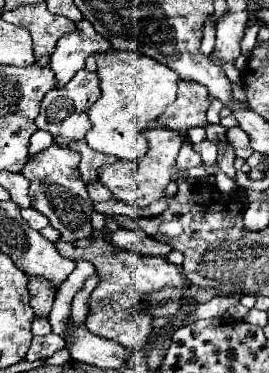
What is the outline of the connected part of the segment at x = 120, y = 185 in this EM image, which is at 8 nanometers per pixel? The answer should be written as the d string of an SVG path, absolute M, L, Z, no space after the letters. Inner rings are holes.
M150 127L150 129L146 129L144 137L150 143L150 151L148 151L146 159L142 159L134 165L130 161L120 159L112 165L102 165L102 169L98 171L100 183L104 187L108 187L118 201L126 201L126 203L136 205L136 207L148 207L150 203L164 199L166 187L172 179L172 171L174 171L174 165L176 165L178 151L180 151L180 145L182 145L182 135L176 133L176 131L170 131L170 129Z

